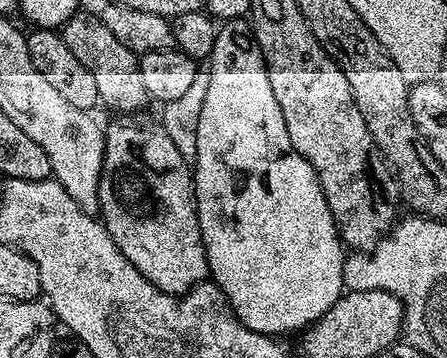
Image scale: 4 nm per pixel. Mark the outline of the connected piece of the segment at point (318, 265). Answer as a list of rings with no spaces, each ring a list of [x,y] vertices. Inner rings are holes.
[[[246,18],[226,20],[216,30],[207,80],[209,89],[205,89],[205,102],[201,104],[201,121],[197,121],[197,157],[193,164],[193,182],[195,185],[195,208],[201,225],[201,237],[205,245],[205,257],[210,278],[225,293],[233,313],[249,330],[272,337],[287,335],[290,331],[302,332],[312,323],[317,322],[339,300],[339,296],[344,294],[345,244],[340,239],[339,231],[335,227],[333,213],[329,213],[329,205],[325,201],[325,193],[321,189],[313,165],[309,165],[309,161],[305,161],[305,157],[301,157],[301,153],[297,153],[293,149],[293,141],[289,141],[289,129],[285,129],[285,117],[281,117],[281,105],[277,105],[277,97],[273,97],[273,89],[269,85],[269,73],[263,60],[263,54],[255,44],[252,28]]]

